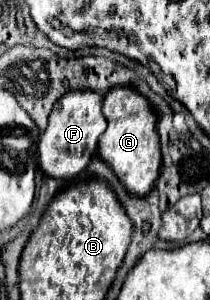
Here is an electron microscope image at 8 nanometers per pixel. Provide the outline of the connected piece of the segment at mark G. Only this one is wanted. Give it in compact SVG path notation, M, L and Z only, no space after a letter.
M115 87L105 95L103 115L109 121L109 127L99 139L97 153L99 157L117 173L125 189L137 197L145 197L155 185L161 169L161 151L159 151L159 133L157 133L157 115L149 101L131 87Z

